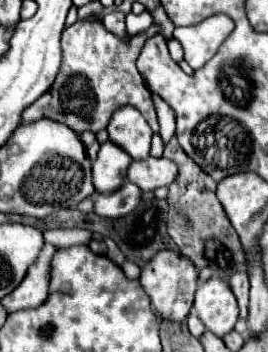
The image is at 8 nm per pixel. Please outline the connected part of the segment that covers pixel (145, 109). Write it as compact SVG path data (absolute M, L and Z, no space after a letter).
M77 21L75 25L67 27L61 37L63 47L63 63L57 73L53 87L39 97L33 105L23 111L21 123L33 123L39 119L55 119L65 123L77 133L91 131L97 133L107 127L111 115L123 107L133 105L137 107L143 117L147 119L153 133L159 131L155 105L151 99L151 91L143 85L141 75L137 73L135 61L143 49L143 43L161 31L159 25L151 25L145 33L129 37L129 41L119 39L117 35L109 33L101 21Z

